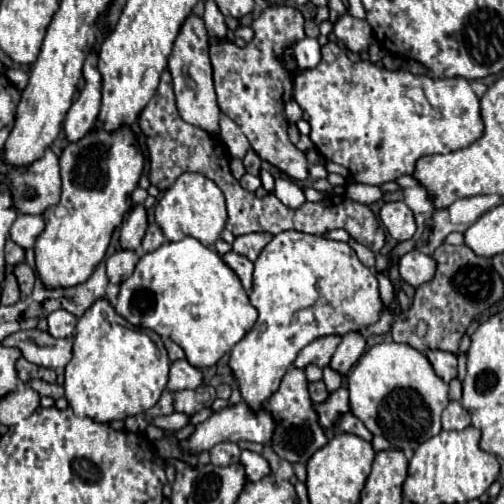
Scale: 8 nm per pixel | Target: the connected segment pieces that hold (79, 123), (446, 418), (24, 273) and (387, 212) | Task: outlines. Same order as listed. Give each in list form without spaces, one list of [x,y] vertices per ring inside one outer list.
[[[92,51],[84,61],[84,89],[80,97],[72,103],[66,121],[64,131],[68,141],[78,141],[92,129],[94,121],[100,113],[100,101],[102,101],[102,75],[98,71],[98,53]]]
[[[450,401],[448,407],[442,413],[442,429],[466,429],[470,425],[470,417],[468,411],[458,403],[458,401]]]
[[[20,263],[20,265],[14,267],[14,275],[16,275],[16,279],[18,279],[18,285],[20,285],[22,295],[32,293],[32,289],[34,289],[34,281],[36,281],[34,271],[32,271],[26,263]]]
[[[394,201],[394,203],[386,203],[380,211],[380,219],[384,223],[384,227],[388,229],[388,233],[398,241],[408,241],[414,233],[416,233],[416,221],[414,221],[414,213],[408,209],[408,205],[404,201]]]

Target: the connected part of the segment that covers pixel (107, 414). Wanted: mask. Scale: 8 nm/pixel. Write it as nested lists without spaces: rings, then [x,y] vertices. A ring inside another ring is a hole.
[[[106,299],[96,301],[78,319],[72,355],[74,355],[72,361],[66,365],[64,389],[66,389],[66,399],[78,417],[92,417],[94,421],[110,423],[114,419],[126,419],[130,415],[138,415],[158,403],[168,383],[170,359],[160,335],[128,325],[128,321],[124,321]]]

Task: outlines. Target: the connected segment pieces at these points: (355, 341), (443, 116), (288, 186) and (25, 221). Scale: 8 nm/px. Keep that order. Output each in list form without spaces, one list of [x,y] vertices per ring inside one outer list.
[[[348,333],[348,337],[342,337],[342,343],[338,345],[336,353],[332,355],[330,369],[334,369],[340,375],[346,375],[352,369],[352,365],[358,361],[358,357],[362,355],[364,345],[366,345],[366,341],[360,333]]]
[[[336,43],[322,47],[322,61],[318,67],[294,75],[294,99],[308,115],[312,129],[310,139],[318,153],[326,161],[334,161],[348,169],[348,181],[332,187],[330,195],[344,195],[350,183],[368,183],[380,187],[388,181],[396,181],[402,175],[412,175],[420,157],[462,149],[480,139],[484,133],[480,99],[474,95],[464,77],[432,79],[404,71],[386,71],[370,61],[352,63]]]
[[[276,179],[276,187],[274,187],[274,195],[288,207],[288,209],[300,209],[306,203],[304,191],[288,179]]]
[[[20,213],[16,217],[12,229],[10,229],[10,239],[14,243],[18,243],[20,247],[30,249],[30,247],[34,247],[34,241],[42,233],[42,229],[44,229],[42,215],[24,215],[24,213]]]

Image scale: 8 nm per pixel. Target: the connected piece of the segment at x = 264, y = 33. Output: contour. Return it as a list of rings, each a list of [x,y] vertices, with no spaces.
[[[278,5],[278,7],[268,7],[254,23],[254,39],[246,45],[246,47],[236,47],[230,41],[222,41],[222,43],[212,43],[210,45],[210,61],[214,67],[214,85],[216,85],[216,95],[218,95],[218,105],[222,109],[224,115],[228,115],[240,129],[242,133],[248,137],[252,149],[260,155],[262,161],[268,161],[270,165],[278,167],[282,173],[286,173],[288,177],[296,179],[296,181],[304,181],[308,179],[308,161],[306,155],[296,149],[296,145],[290,143],[288,139],[288,119],[284,115],[284,105],[288,99],[292,99],[292,73],[288,73],[288,69],[284,69],[284,65],[280,65],[280,49],[284,49],[284,45],[294,43],[296,39],[304,39],[304,19],[302,13],[294,7],[288,5]]]

